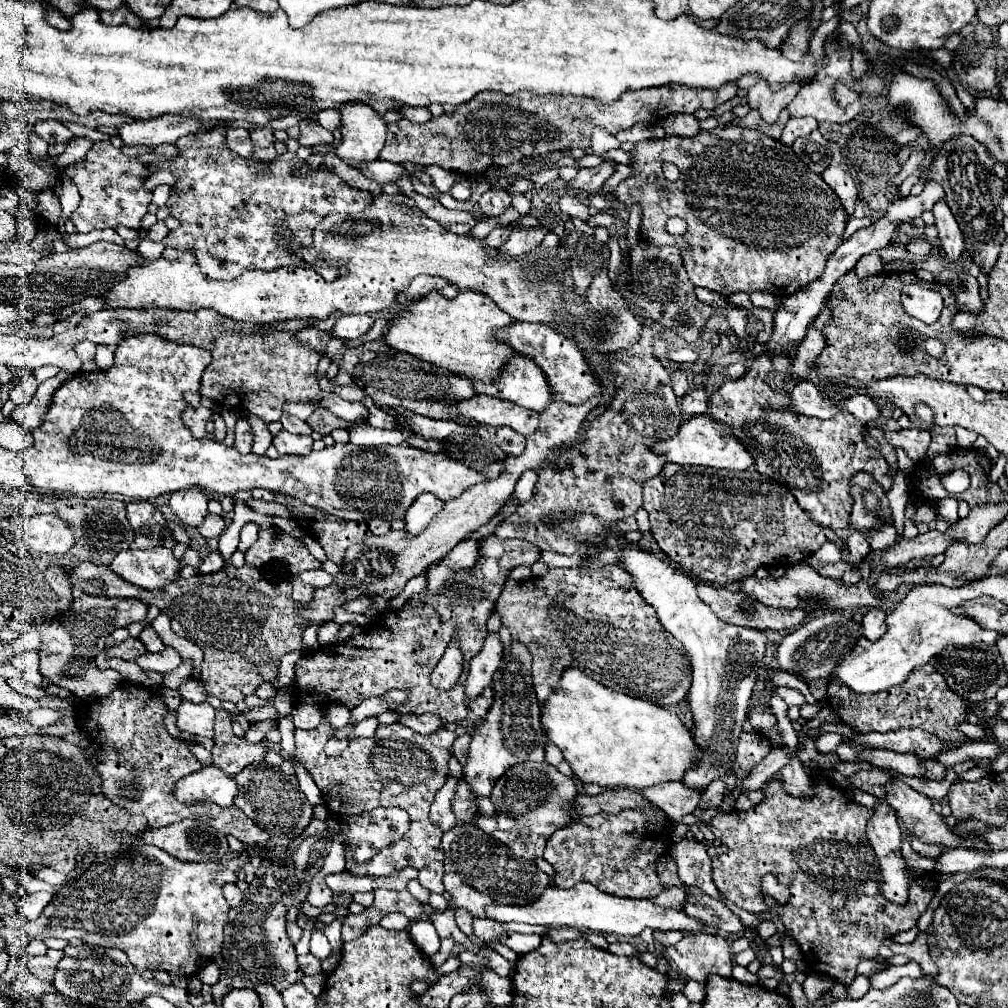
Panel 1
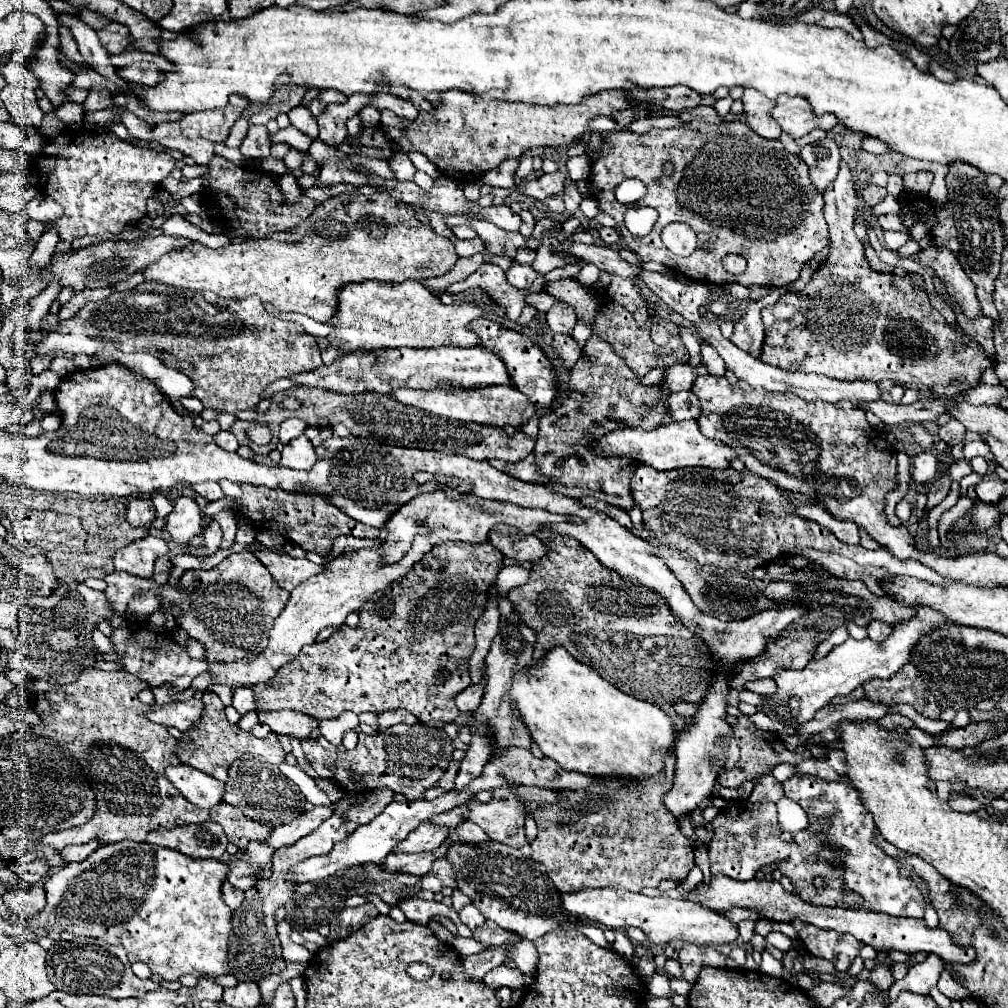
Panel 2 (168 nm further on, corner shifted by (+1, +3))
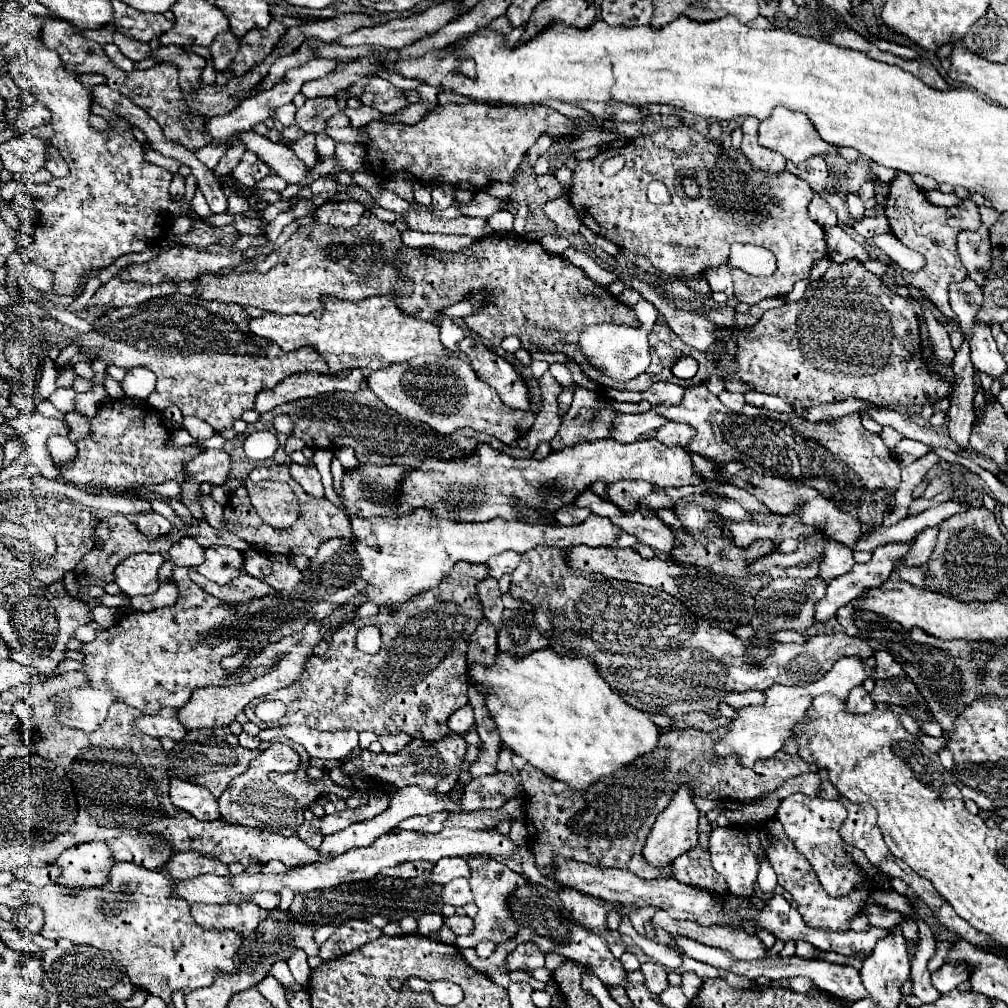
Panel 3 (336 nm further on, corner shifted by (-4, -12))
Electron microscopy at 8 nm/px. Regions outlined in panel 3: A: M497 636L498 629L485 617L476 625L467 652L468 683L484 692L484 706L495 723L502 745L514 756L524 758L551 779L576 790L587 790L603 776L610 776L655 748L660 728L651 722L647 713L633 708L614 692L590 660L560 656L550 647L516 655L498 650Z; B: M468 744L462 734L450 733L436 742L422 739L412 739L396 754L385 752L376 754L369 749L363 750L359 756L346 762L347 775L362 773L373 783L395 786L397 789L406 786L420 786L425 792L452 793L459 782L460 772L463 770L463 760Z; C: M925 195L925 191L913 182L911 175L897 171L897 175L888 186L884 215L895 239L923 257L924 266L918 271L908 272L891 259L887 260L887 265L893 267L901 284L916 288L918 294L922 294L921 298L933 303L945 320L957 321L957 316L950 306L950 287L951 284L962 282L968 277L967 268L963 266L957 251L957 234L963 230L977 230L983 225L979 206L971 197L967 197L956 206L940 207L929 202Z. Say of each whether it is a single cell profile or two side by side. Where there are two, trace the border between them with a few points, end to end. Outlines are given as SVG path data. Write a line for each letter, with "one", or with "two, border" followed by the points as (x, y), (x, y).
A: two, border (497, 649), (491, 664), (473, 662), (468, 665)
B: one
C: one

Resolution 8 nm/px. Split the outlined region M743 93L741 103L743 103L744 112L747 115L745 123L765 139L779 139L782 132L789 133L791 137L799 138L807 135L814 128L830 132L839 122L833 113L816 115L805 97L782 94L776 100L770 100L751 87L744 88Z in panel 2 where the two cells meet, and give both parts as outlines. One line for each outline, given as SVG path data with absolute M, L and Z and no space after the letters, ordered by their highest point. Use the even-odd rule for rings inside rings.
M751 87L744 88L741 103L747 115L747 125L765 139L779 139L783 132L771 111L776 106L775 100L767 99L762 93Z
M782 94L775 103L772 117L778 121L783 132L794 138L803 137L814 128L830 132L839 122L833 113L816 115L805 97Z

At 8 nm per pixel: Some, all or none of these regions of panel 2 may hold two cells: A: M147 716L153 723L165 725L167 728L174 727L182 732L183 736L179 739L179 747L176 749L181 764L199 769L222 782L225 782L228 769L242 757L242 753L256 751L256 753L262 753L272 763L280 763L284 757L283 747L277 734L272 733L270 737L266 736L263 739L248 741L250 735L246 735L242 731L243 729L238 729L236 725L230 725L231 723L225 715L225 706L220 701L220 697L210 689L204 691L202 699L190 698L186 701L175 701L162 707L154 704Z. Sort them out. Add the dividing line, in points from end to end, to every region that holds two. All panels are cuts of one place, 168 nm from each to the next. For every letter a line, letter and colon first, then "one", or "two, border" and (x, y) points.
A: two, border (201, 699), (204, 711), (201, 714), (200, 722), (191, 731), (183, 734)

